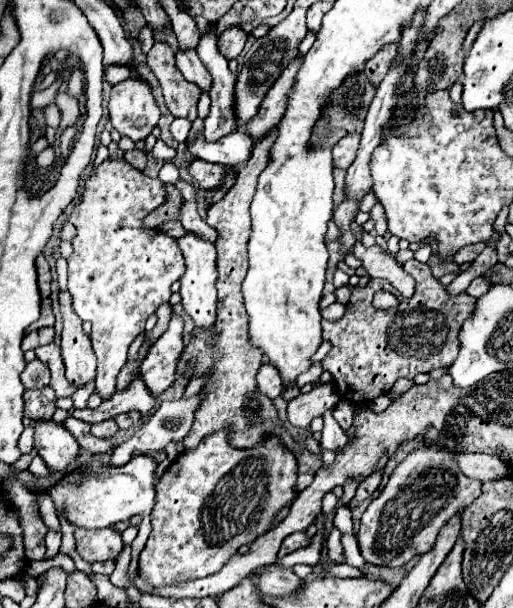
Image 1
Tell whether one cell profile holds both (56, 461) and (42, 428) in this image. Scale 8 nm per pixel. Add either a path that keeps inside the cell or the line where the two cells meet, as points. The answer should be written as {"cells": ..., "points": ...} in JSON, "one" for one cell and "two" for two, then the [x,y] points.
{"cells":"one","points":[[51,445]]}

